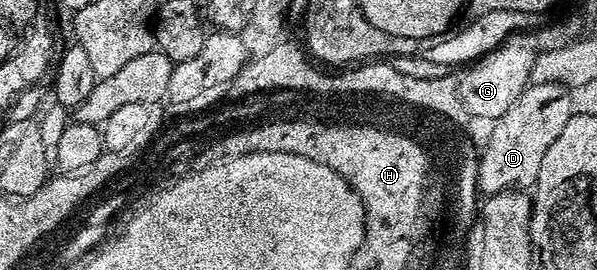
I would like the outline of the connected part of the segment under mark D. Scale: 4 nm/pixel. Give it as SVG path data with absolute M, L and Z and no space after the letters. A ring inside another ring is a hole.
M530 83L520 99L504 111L489 126L490 138L482 149L482 158L476 161L477 188L483 194L502 193L505 189L533 186L538 179L540 163L544 163L544 151L552 147L556 135L564 131L564 123L572 116L569 107L570 89L556 83L536 85Z

